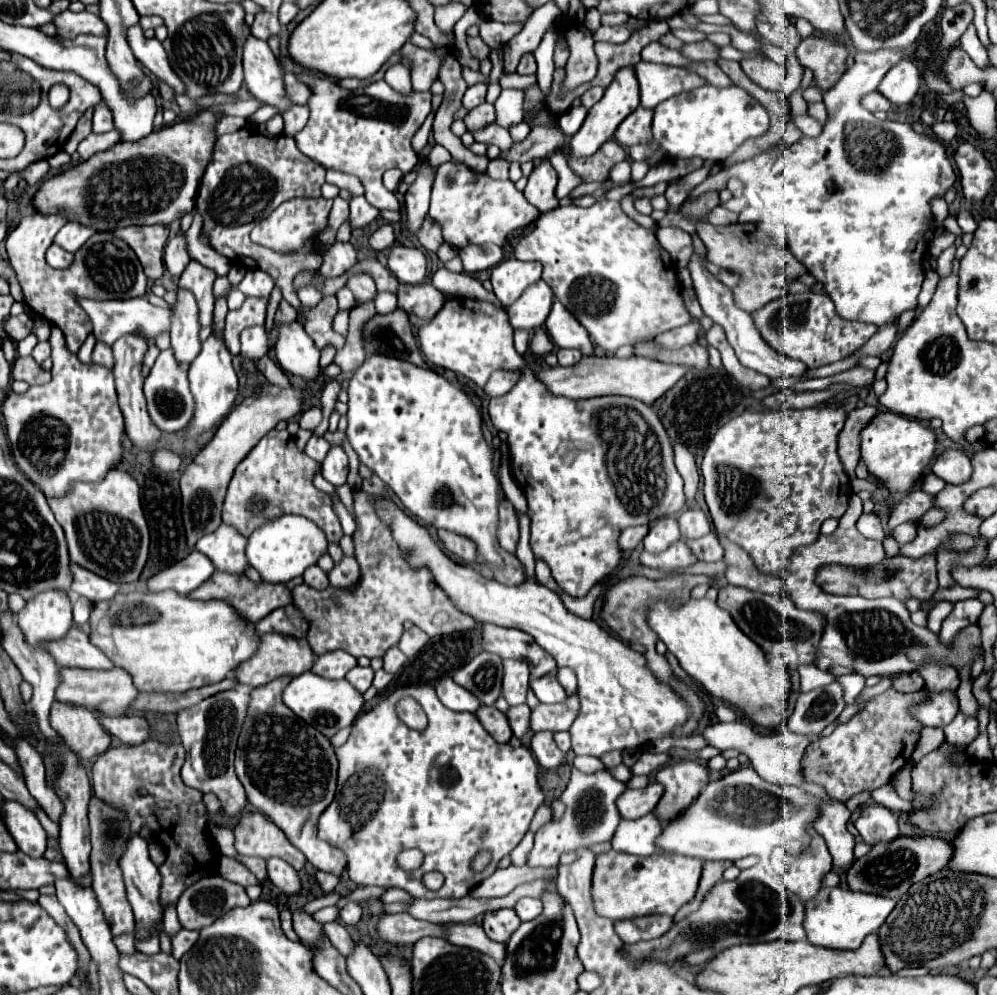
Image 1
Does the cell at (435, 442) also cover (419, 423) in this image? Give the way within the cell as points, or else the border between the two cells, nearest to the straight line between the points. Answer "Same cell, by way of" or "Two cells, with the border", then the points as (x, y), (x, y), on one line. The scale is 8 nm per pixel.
Same cell, by way of (430, 432)

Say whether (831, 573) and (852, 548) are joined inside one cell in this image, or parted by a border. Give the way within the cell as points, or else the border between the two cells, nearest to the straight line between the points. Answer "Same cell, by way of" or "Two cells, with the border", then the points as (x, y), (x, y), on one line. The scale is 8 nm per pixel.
Two cells, with the border (887, 555), (882, 562), (868, 567), (829, 563), (822, 564), (819, 570), (816, 570), (816, 584), (824, 592), (835, 595), (861, 596), (863, 598)

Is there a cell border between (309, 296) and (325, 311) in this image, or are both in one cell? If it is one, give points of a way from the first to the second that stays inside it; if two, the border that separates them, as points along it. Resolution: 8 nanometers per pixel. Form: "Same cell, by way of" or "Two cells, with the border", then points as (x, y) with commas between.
Two cells, with the border (302, 308), (315, 308), (321, 301), (323, 301), (323, 297)

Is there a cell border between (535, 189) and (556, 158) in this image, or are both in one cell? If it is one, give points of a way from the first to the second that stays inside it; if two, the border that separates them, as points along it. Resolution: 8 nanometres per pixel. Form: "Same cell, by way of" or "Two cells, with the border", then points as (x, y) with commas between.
Two cells, with the border (547, 159), (558, 173), (555, 193), (559, 200)

